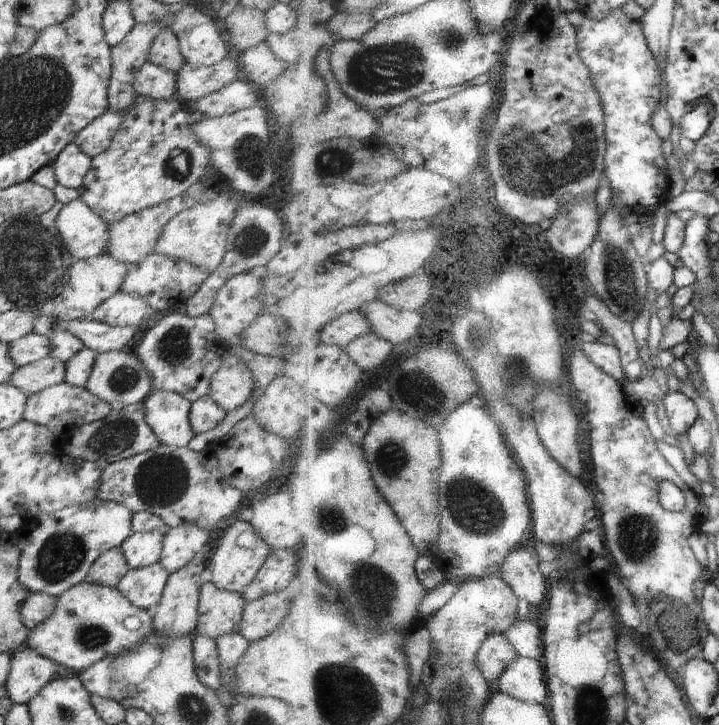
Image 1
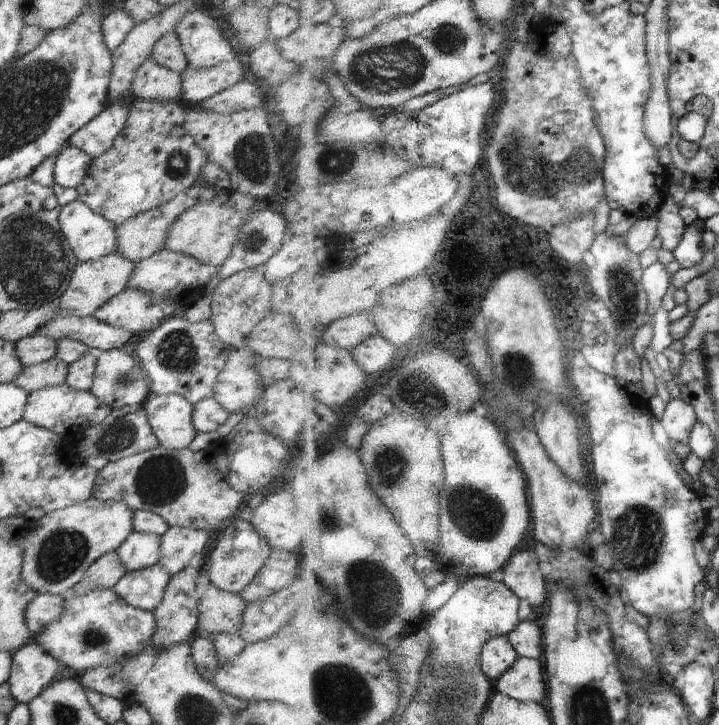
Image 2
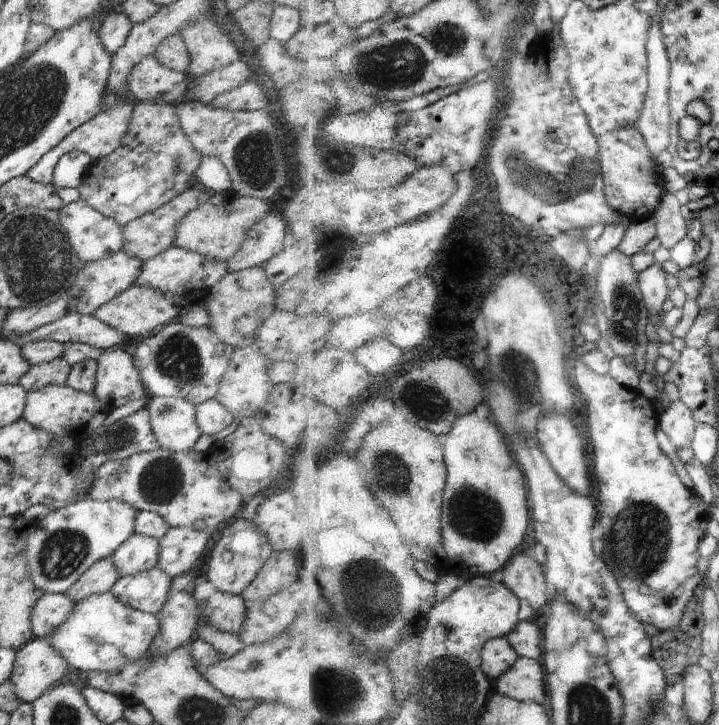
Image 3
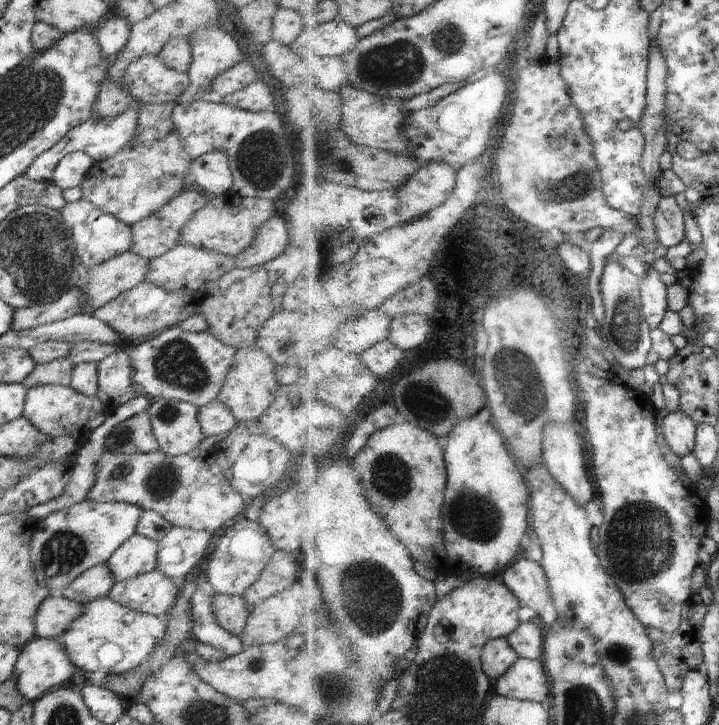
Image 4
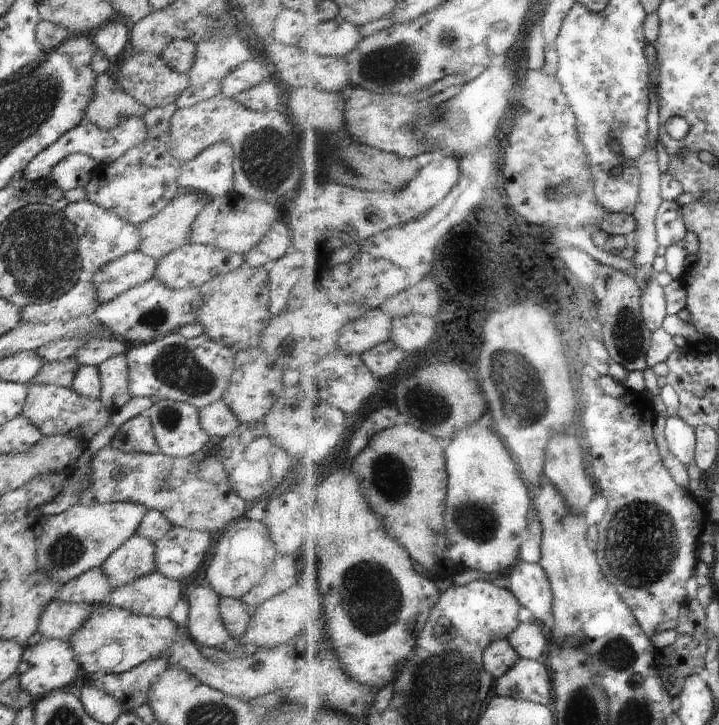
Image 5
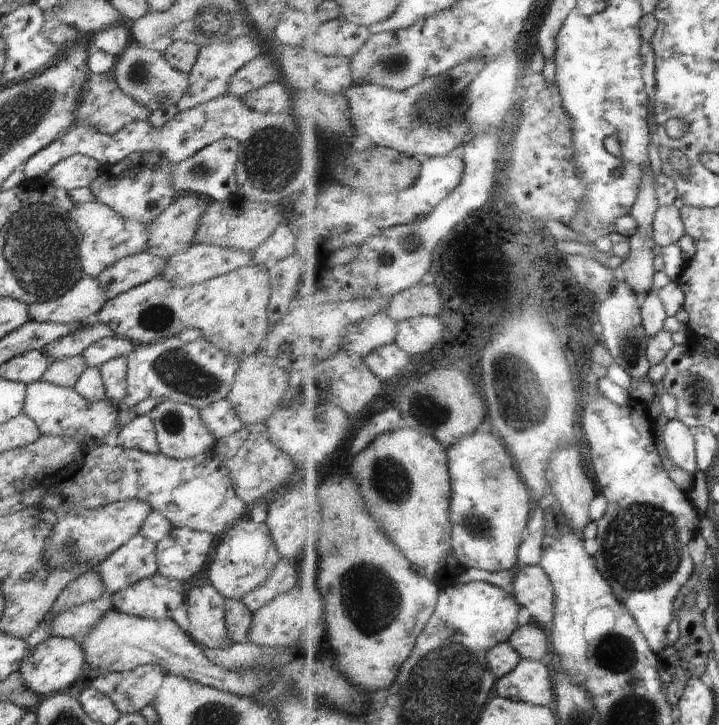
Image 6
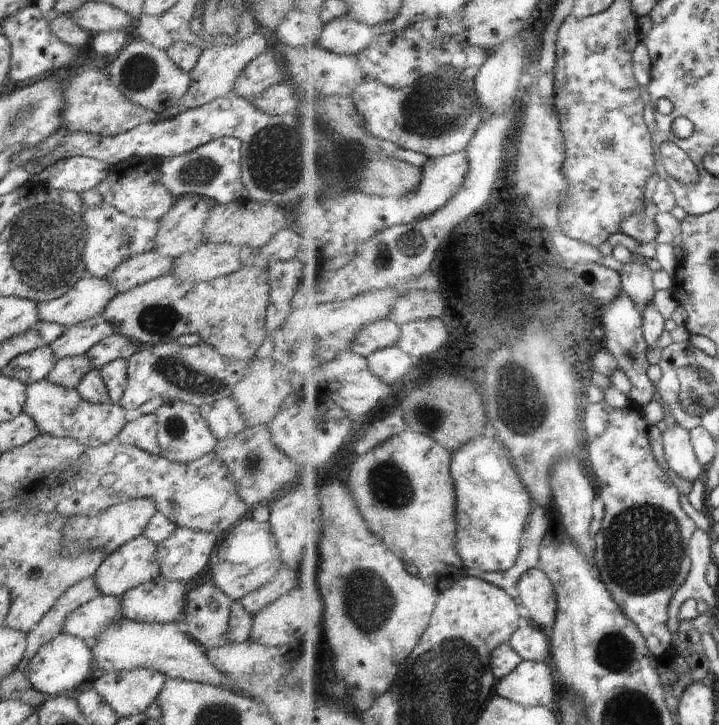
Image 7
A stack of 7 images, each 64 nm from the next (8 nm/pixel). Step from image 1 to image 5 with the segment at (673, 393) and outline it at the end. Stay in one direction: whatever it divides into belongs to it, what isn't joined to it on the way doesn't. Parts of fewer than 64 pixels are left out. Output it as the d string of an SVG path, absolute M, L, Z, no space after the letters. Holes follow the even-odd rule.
M678 413L666 421L669 450L685 465L697 458L697 428Z

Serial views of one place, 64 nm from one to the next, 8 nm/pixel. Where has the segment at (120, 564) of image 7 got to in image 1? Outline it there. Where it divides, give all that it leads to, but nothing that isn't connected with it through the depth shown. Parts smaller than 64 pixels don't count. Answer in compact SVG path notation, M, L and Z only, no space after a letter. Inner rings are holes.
M162 532L132 533L120 546L128 569L147 567L159 562Z

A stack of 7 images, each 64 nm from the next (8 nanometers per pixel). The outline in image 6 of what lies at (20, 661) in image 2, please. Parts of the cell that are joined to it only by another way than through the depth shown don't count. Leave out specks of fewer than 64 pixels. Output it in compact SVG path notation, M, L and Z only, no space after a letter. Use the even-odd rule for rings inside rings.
M51 636L34 650L26 652L20 662L19 673L22 675L26 688L30 688L34 694L41 696L67 691L81 677L90 677L86 660L84 660L84 652L78 641L73 638L55 636Z

